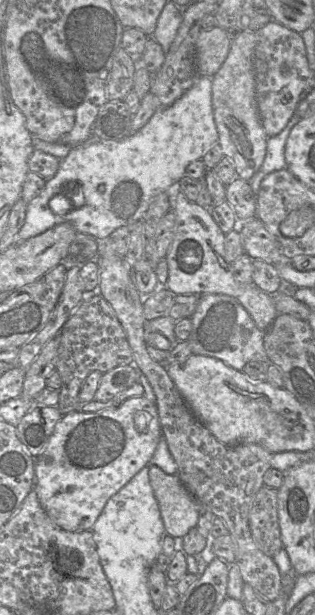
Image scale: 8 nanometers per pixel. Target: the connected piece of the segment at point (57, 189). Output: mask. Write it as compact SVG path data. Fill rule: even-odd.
M199 77L193 86L187 90L178 100L176 100L172 105L168 107L158 109L140 130L131 134L130 136L122 140L113 141L100 141L97 139L91 139L89 142L72 147L69 154L60 161L60 166L55 176L46 181L46 185L41 193L27 204L25 222L16 237L16 243L40 235L48 229L65 222L72 224L78 233L88 234L98 240L110 237L111 233L120 227L130 227L138 221L144 221L144 216L152 199L161 192L167 192L172 185L178 183L180 179L185 176L185 170L187 166L193 161L201 160L203 156L217 144L218 132L212 107L212 78ZM61 193L65 196L65 198L67 198L67 200L72 202L70 204L71 209L67 212L56 212L50 207L50 200L55 195Z

